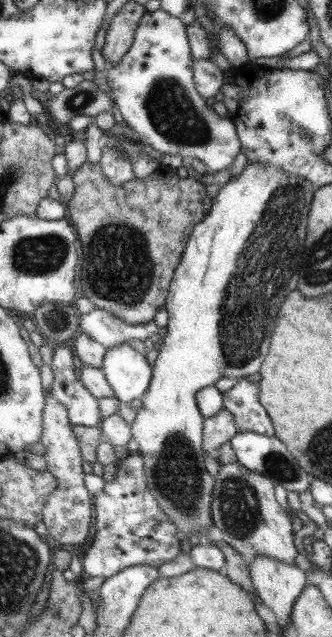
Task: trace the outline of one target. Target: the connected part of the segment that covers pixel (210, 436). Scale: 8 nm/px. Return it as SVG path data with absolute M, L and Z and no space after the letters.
M226 409L204 421L204 451L216 454L218 446L230 442L239 432L235 417Z

